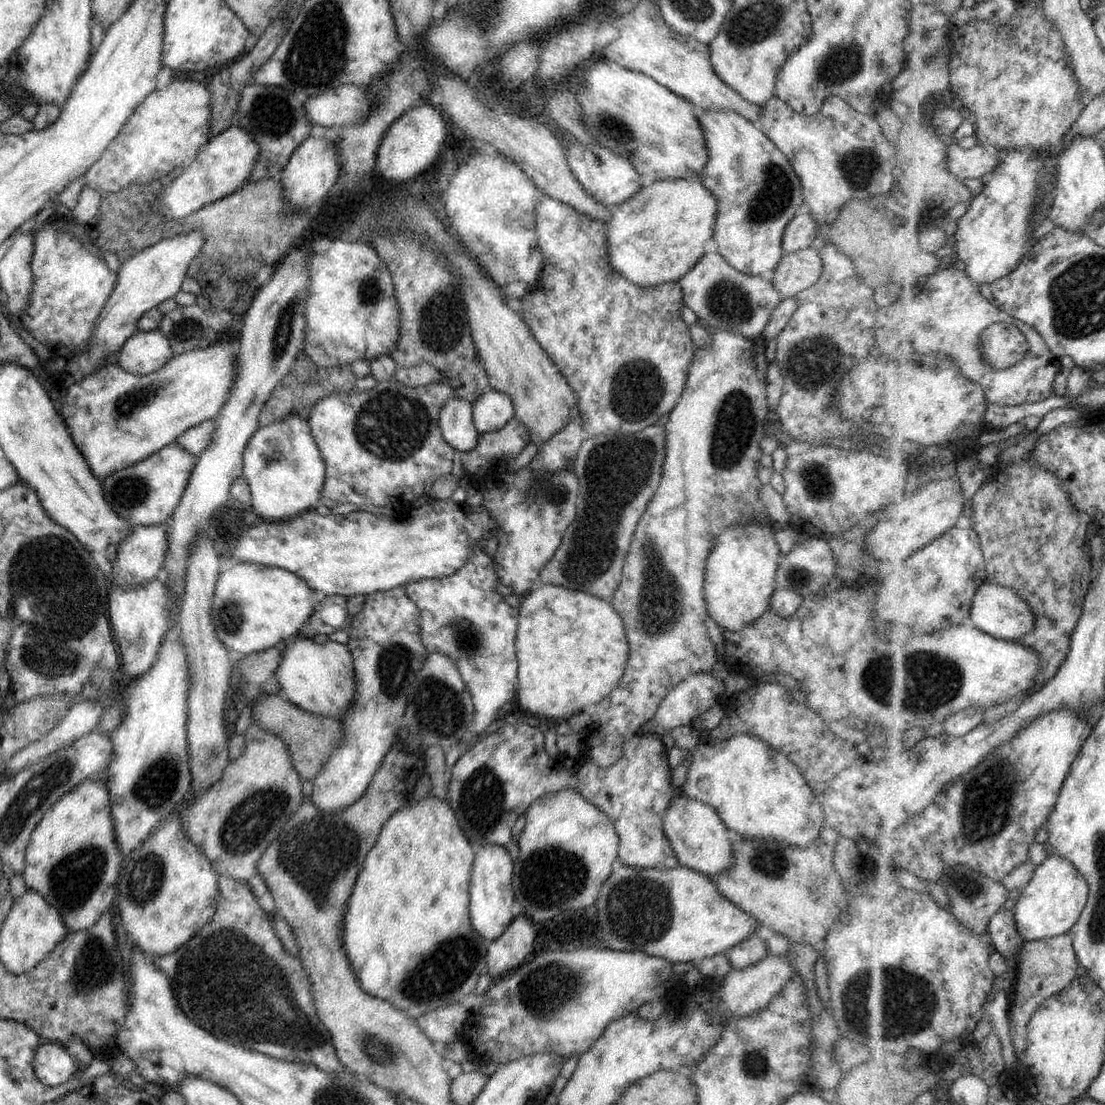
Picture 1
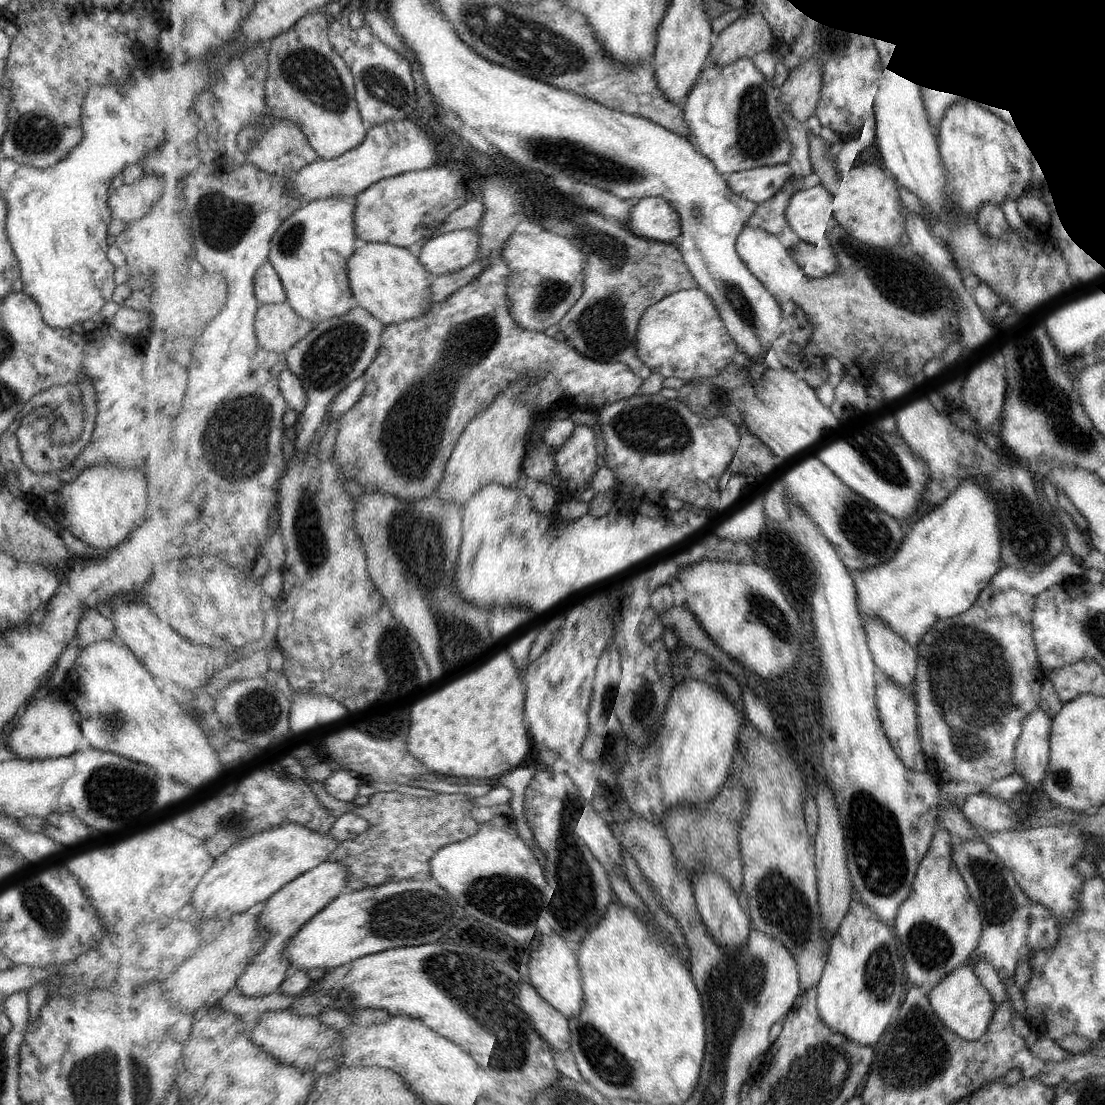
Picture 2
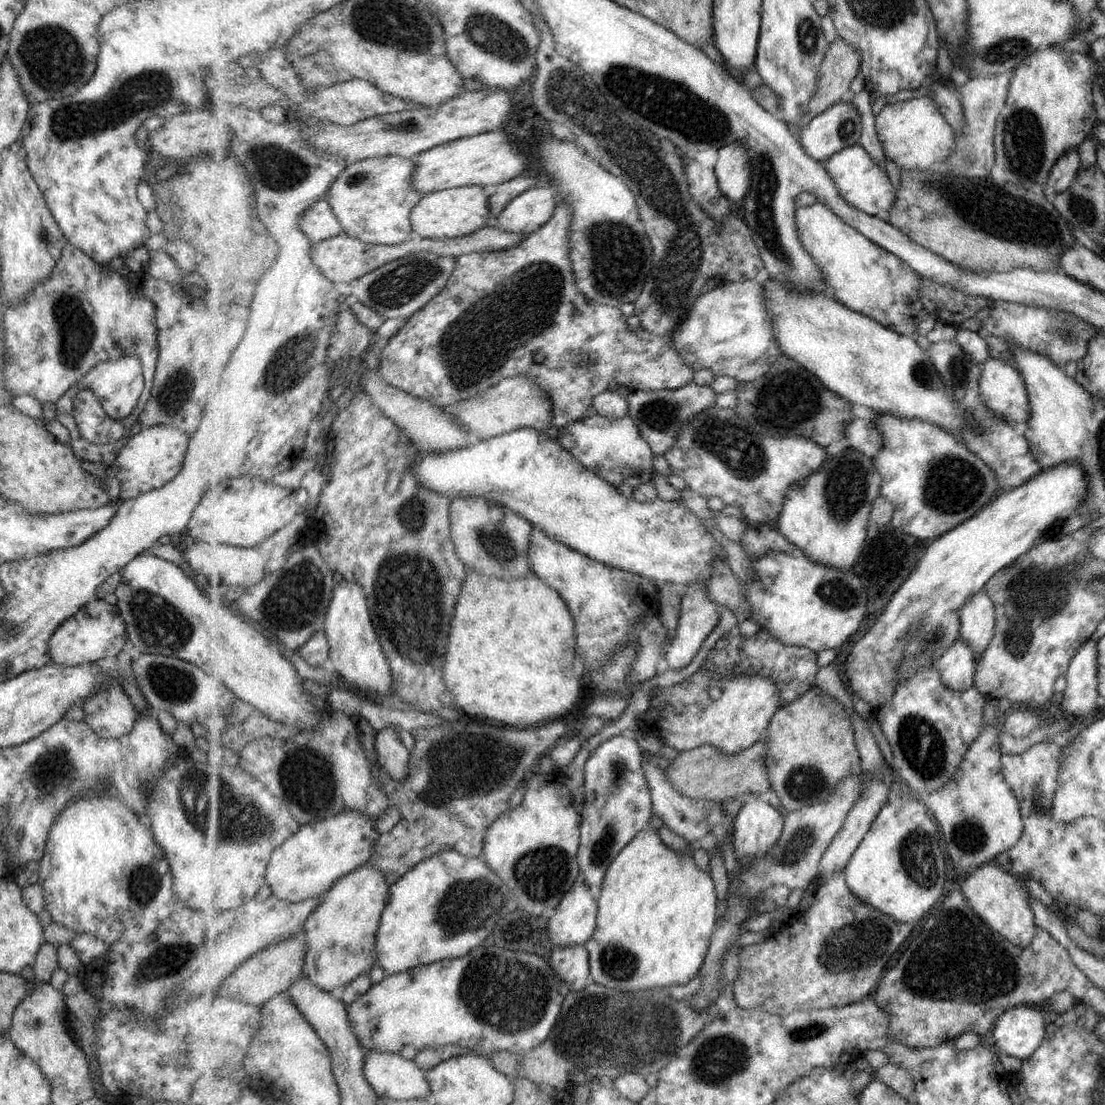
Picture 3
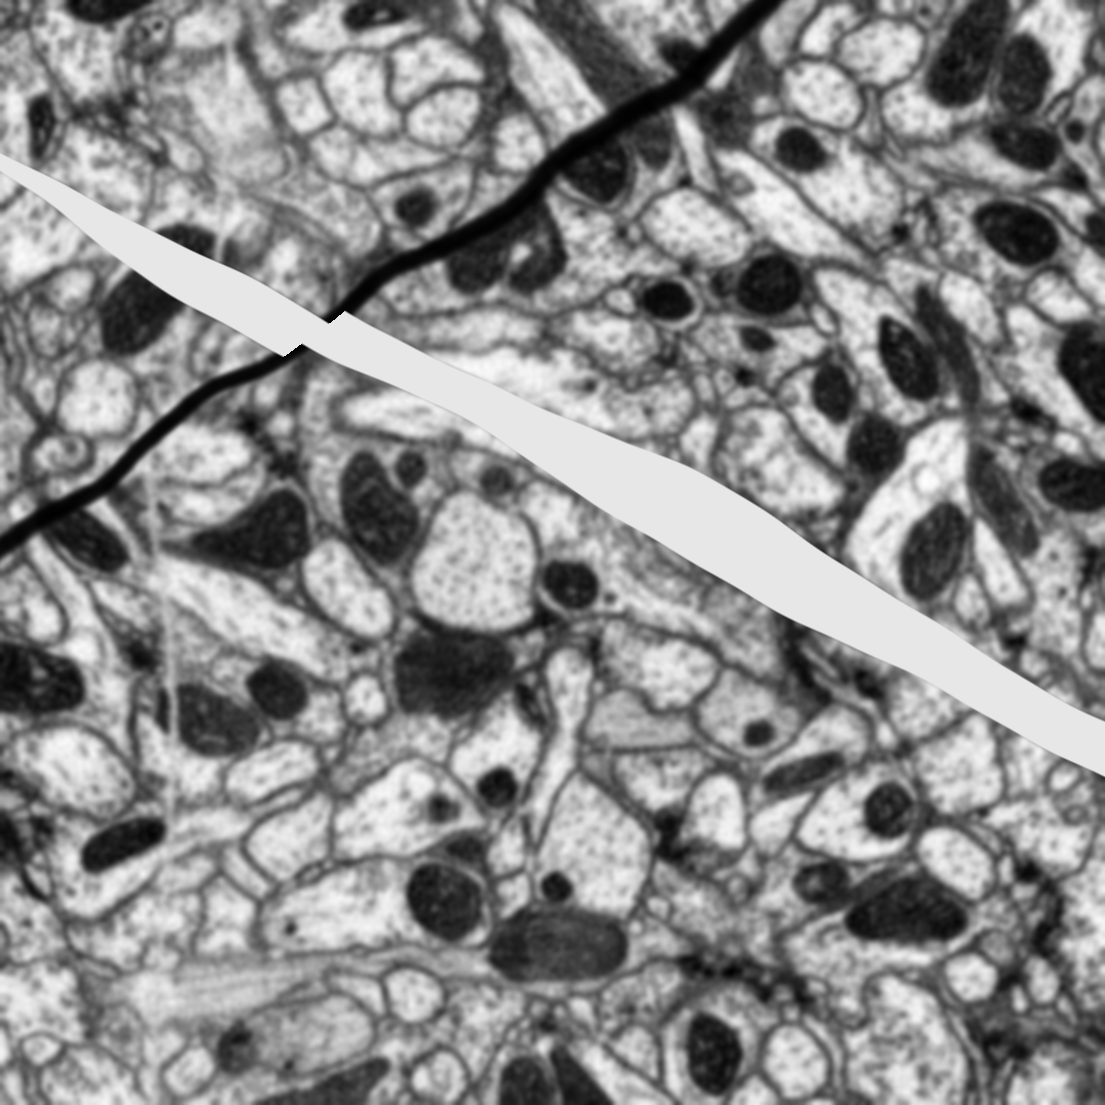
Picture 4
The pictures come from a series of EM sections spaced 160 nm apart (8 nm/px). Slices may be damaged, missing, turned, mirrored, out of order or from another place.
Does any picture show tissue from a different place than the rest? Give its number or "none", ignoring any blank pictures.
none

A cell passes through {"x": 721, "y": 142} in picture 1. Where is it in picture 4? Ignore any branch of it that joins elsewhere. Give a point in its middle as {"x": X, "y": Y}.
{"x": 355, "y": 87}

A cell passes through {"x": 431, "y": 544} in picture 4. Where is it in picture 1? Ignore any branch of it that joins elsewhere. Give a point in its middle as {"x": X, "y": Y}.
{"x": 570, "y": 651}

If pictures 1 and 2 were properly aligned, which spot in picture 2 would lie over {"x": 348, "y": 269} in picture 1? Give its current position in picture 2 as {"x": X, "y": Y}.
{"x": 702, "y": 305}

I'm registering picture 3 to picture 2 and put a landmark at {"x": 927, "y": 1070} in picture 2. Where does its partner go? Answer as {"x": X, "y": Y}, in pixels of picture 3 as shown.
{"x": 978, "y": 970}

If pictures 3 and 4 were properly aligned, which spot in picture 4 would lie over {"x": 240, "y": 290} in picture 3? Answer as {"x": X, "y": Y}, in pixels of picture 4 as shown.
{"x": 250, "y": 180}

